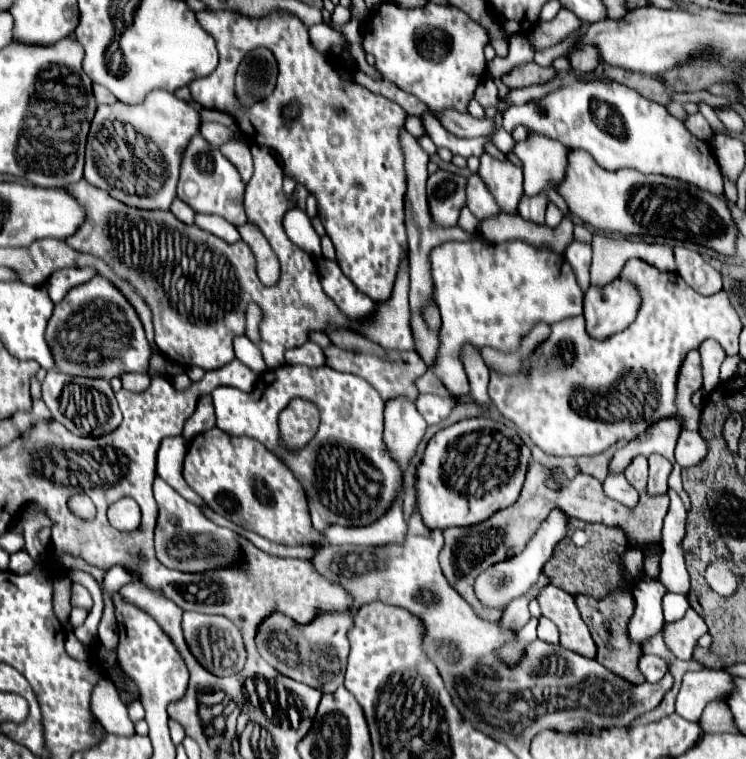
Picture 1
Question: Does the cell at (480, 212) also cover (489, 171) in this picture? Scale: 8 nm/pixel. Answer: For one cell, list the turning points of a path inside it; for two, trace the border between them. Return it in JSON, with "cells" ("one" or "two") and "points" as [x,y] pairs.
{"cells":"two","points":[[477,174],[492,194],[500,212]]}

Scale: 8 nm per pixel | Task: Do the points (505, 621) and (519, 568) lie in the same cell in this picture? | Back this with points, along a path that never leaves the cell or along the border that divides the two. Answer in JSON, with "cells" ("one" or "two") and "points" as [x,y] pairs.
{"cells":"two","points":[[501,612],[504,612],[508,605],[512,601],[517,600],[518,597],[526,596],[530,589],[539,581],[542,573]]}

